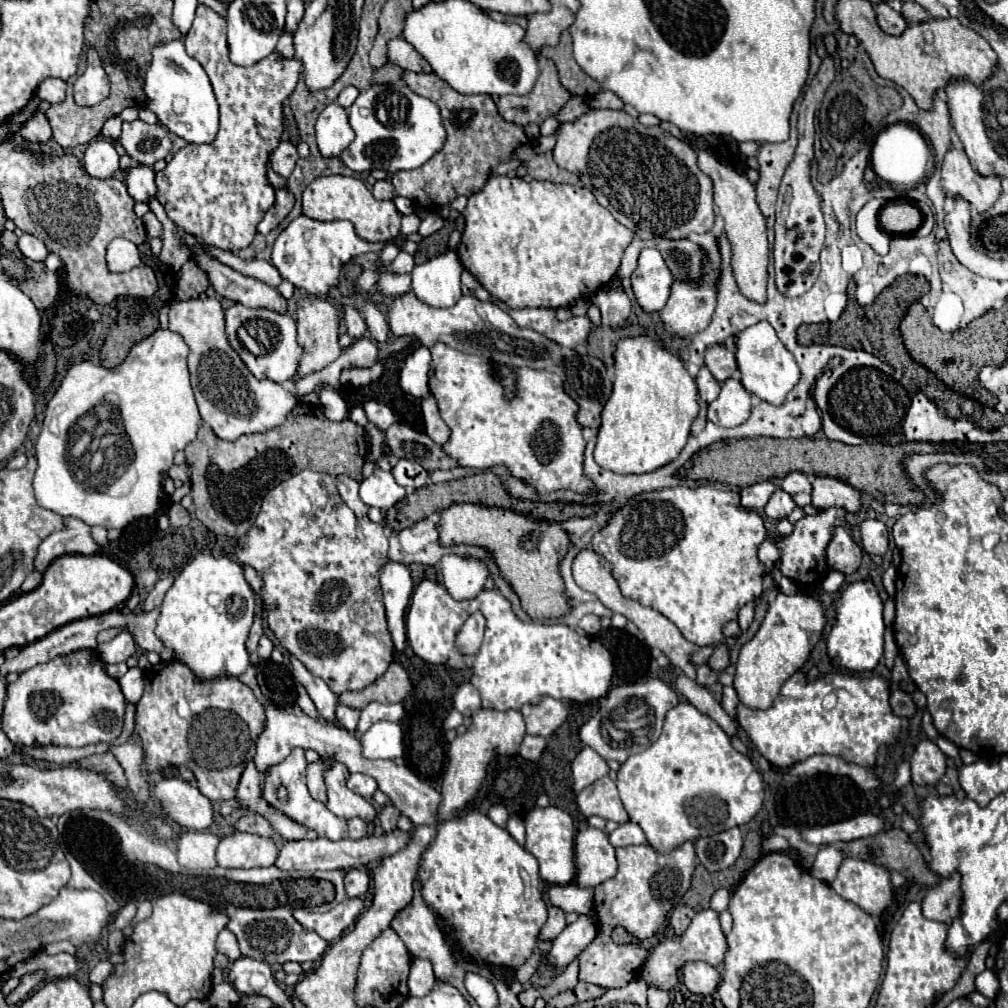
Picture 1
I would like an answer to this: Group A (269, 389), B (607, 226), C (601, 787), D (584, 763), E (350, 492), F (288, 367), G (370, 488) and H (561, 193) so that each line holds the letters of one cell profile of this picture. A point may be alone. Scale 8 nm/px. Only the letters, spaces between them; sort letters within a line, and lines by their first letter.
A
B H
C
D
E
F
G

